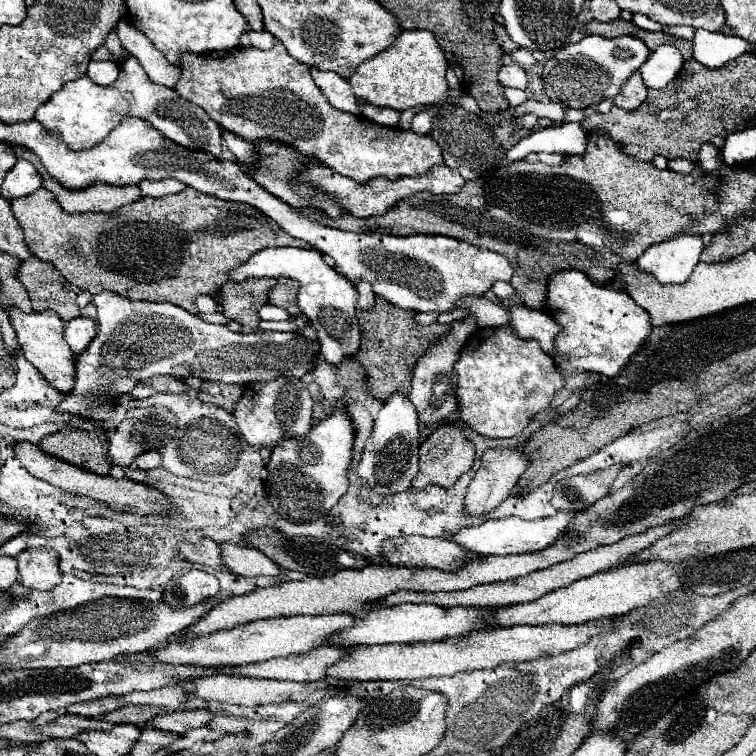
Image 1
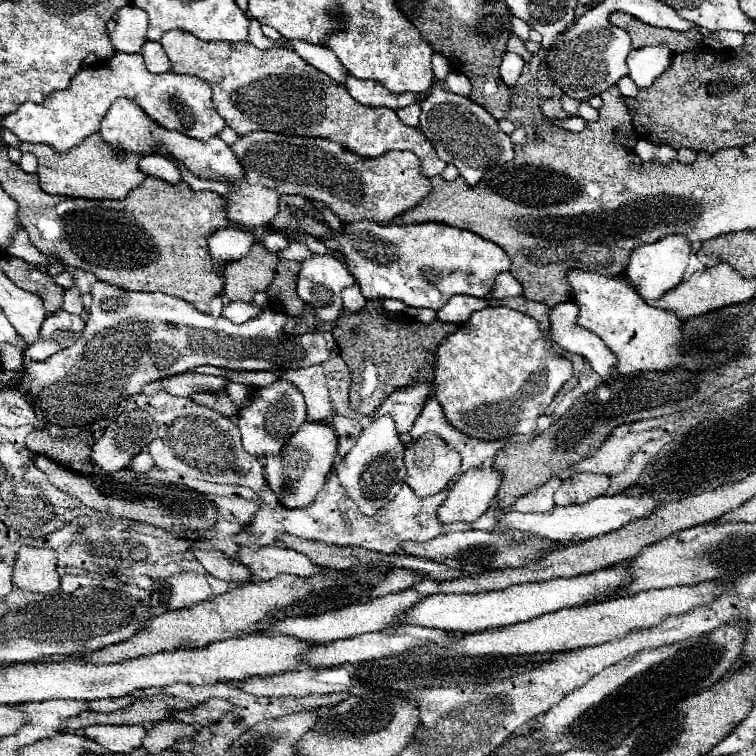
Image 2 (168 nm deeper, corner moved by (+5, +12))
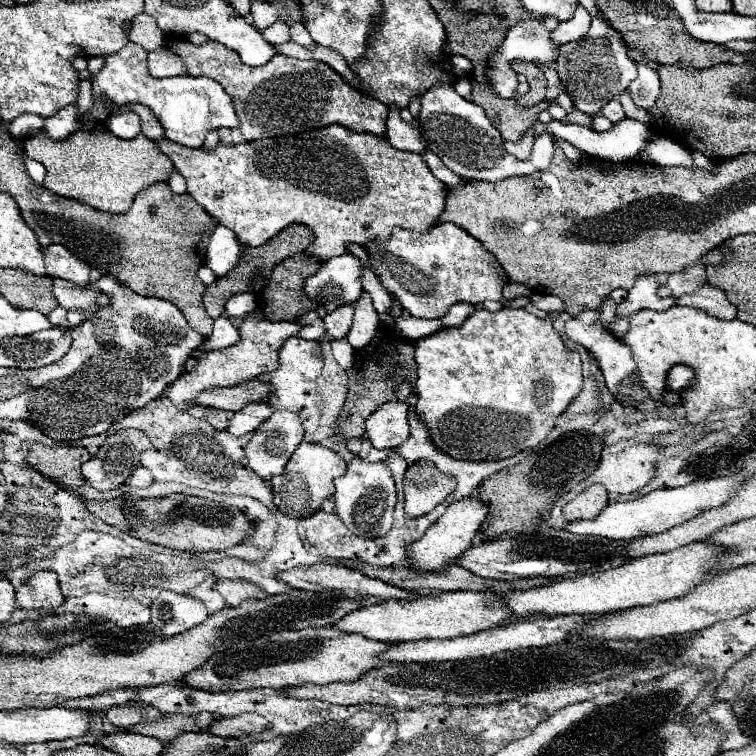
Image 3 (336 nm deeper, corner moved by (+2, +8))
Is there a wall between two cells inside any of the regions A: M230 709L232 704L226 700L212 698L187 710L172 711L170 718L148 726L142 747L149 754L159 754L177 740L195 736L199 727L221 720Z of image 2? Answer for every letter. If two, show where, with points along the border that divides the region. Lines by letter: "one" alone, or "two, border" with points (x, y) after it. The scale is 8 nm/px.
A: two, border (170, 717), (178, 721), (190, 723), (197, 728)

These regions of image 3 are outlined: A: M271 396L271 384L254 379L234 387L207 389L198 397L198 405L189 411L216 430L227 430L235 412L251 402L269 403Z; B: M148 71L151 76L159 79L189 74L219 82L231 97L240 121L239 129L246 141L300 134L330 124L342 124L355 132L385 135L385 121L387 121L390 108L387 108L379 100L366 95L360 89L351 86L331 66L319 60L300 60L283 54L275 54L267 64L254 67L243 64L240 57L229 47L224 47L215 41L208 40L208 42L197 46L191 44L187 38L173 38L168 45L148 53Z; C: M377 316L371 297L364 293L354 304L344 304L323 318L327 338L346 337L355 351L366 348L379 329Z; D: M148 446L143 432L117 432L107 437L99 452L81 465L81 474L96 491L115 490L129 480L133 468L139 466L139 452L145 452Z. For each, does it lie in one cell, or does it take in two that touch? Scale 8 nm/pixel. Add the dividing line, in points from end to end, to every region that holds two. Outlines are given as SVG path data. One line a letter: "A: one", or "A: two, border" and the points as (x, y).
A: two, border (198, 405), (230, 410), (233, 413)
B: two, border (168, 45), (184, 63), (188, 73)
C: two, border (354, 304), (352, 306), (352, 323), (346, 337)
D: one

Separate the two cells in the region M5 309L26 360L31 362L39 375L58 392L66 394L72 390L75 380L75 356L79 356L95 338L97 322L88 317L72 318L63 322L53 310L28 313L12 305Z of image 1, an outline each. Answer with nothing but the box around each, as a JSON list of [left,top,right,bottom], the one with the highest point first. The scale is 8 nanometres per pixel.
[[5,305,75,394],[63,317,97,356]]

